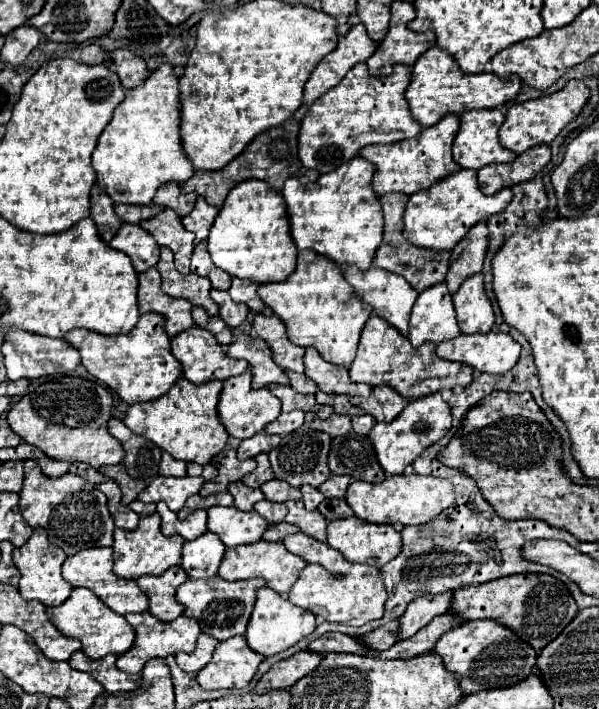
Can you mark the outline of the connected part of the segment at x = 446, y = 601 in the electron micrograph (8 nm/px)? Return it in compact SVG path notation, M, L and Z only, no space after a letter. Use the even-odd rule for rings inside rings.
M451 591L441 593L441 595L423 595L419 599L415 599L415 603L411 603L411 607L407 607L407 611L403 613L403 619L399 619L399 633L397 639L407 639L413 637L421 627L425 627L433 617L447 613L449 605L451 605Z

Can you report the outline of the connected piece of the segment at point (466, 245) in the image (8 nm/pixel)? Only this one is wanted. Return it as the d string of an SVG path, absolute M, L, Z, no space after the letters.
M477 223L467 237L451 251L451 265L447 273L447 287L457 293L461 283L483 269L483 259L487 253L487 225Z

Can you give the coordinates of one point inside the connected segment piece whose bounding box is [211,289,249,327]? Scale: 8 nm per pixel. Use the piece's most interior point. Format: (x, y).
(232, 313)

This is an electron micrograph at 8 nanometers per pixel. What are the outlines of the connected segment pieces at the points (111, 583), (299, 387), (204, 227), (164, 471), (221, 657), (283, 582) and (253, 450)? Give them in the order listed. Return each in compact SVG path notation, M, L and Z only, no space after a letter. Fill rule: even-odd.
M111 547L79 551L79 553L75 553L75 555L65 559L65 563L63 563L63 579L69 581L73 587L87 587L87 589L91 589L111 611L117 611L119 615L147 611L147 607L149 607L147 595L137 587L135 581L119 579L113 573L113 557L111 555L113 555Z
M287 373L289 377L289 383L295 391L299 393L317 393L317 383L313 383L307 375L299 375L299 373Z
M197 197L195 209L193 209L187 217L183 217L183 227L185 227L187 231L195 233L195 241L201 243L201 241L207 239L209 229L211 229L211 225L213 225L217 213L219 213L219 207L213 207L213 205L209 205L203 197Z
M163 453L161 463L159 463L159 475L165 475L165 477L185 477L185 465L187 463L173 459L169 453Z
M243 635L231 637L217 645L211 663L197 673L197 683L203 689L247 687L263 659L263 655L247 647Z
M261 539L253 545L239 545L239 547L227 549L225 557L223 557L223 563L219 565L219 575L227 581L263 577L271 589L275 589L277 593L287 593L293 587L293 583L297 581L297 577L299 577L299 573L305 565L307 563L301 557L289 553L283 547L283 543L269 543L269 541Z
M257 433L245 441L241 441L241 445L237 447L237 457L239 459L249 459L249 457L257 457L259 453L269 453L271 449L275 449L279 445L279 435L267 435L267 433Z

